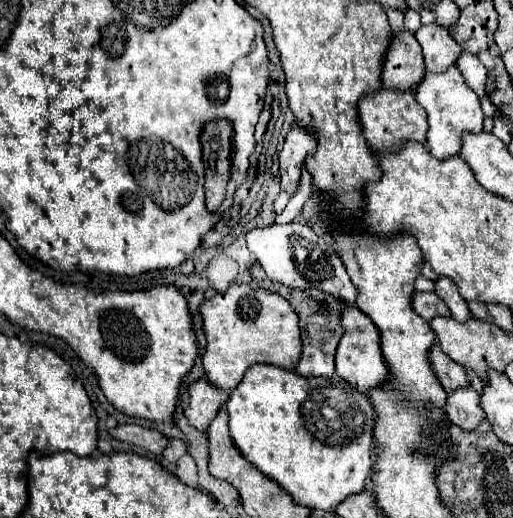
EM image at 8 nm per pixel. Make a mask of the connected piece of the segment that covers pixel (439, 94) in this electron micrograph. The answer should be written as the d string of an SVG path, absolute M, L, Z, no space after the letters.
M453 64L453 68L449 68L441 74L425 72L423 80L417 84L413 94L427 112L427 122L429 122L427 146L437 160L445 160L445 158L459 154L463 132L481 132L483 130L483 112L481 112L479 96L465 84L465 78L461 76L461 72L455 64Z

